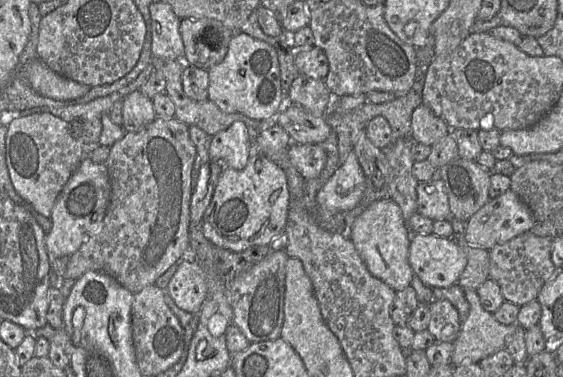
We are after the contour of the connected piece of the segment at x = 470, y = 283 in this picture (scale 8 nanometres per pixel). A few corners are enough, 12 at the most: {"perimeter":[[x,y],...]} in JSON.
{"perimeter":[[464,241],[467,263],[457,282],[477,290],[487,280],[489,254]]}

